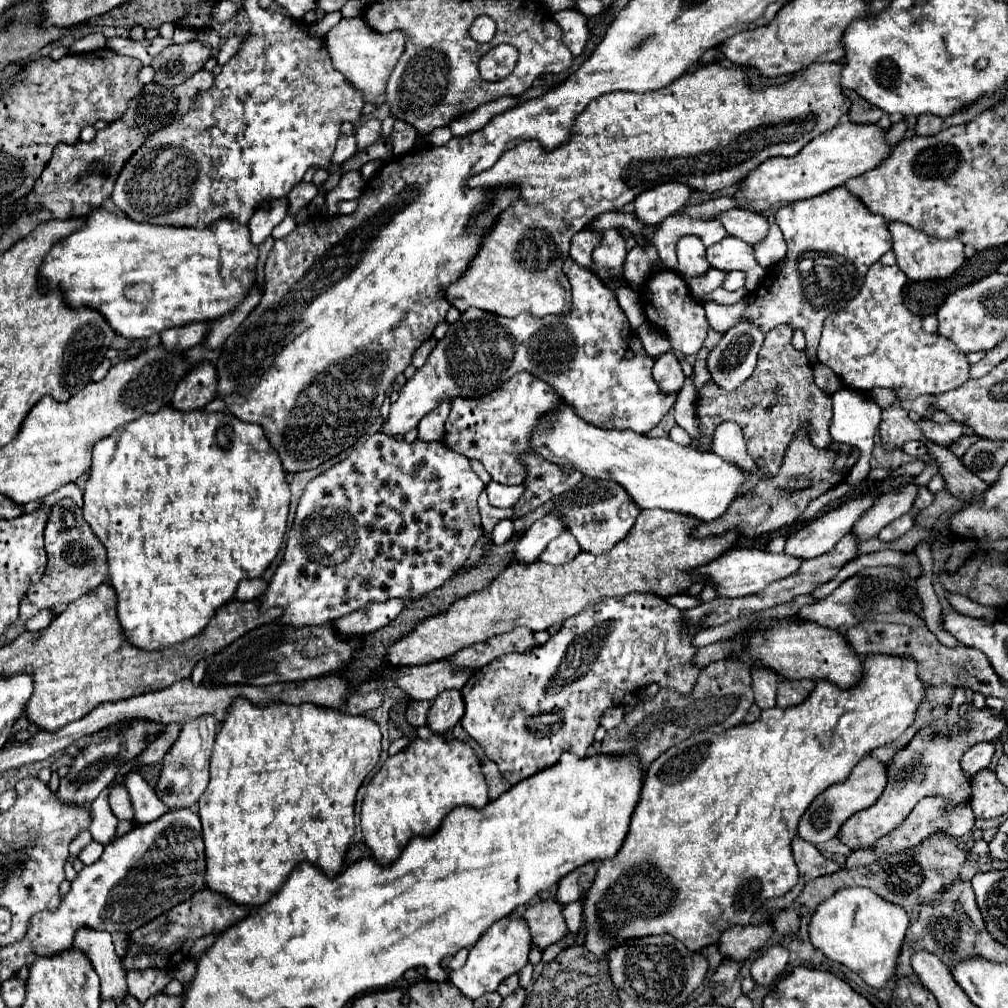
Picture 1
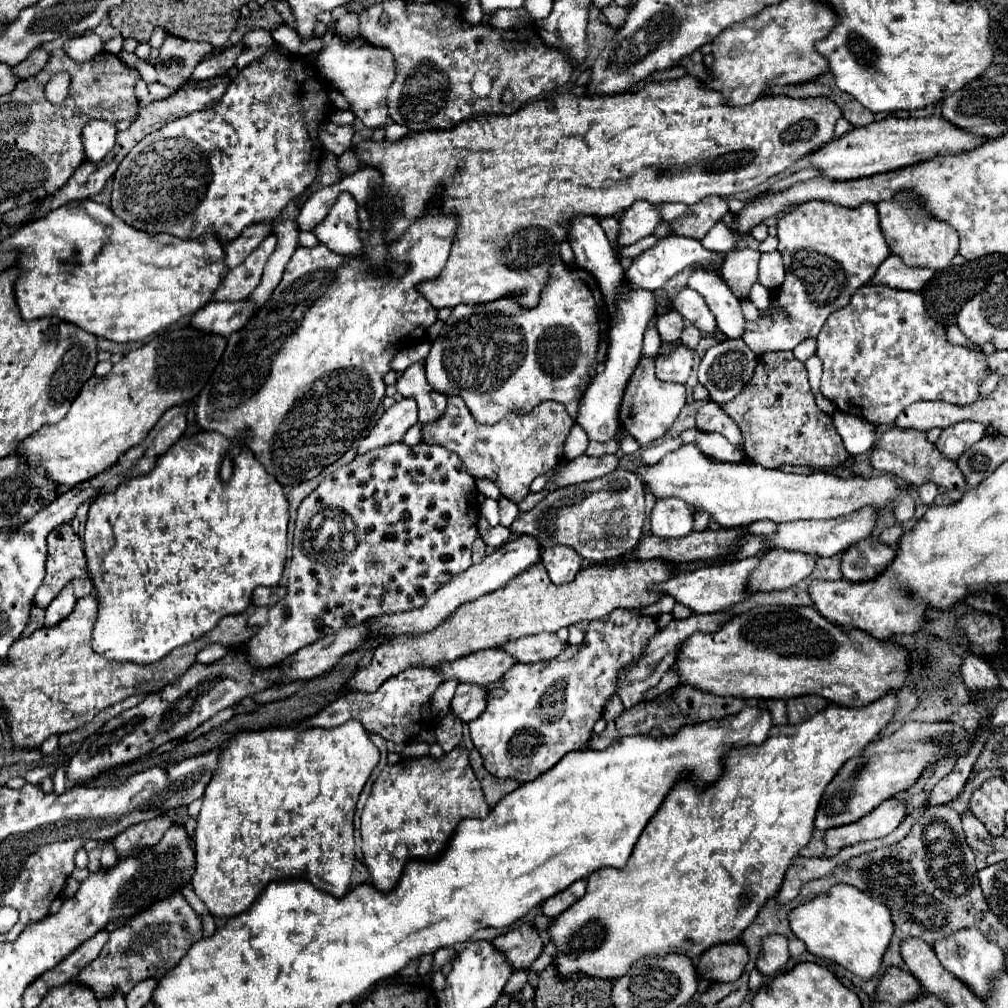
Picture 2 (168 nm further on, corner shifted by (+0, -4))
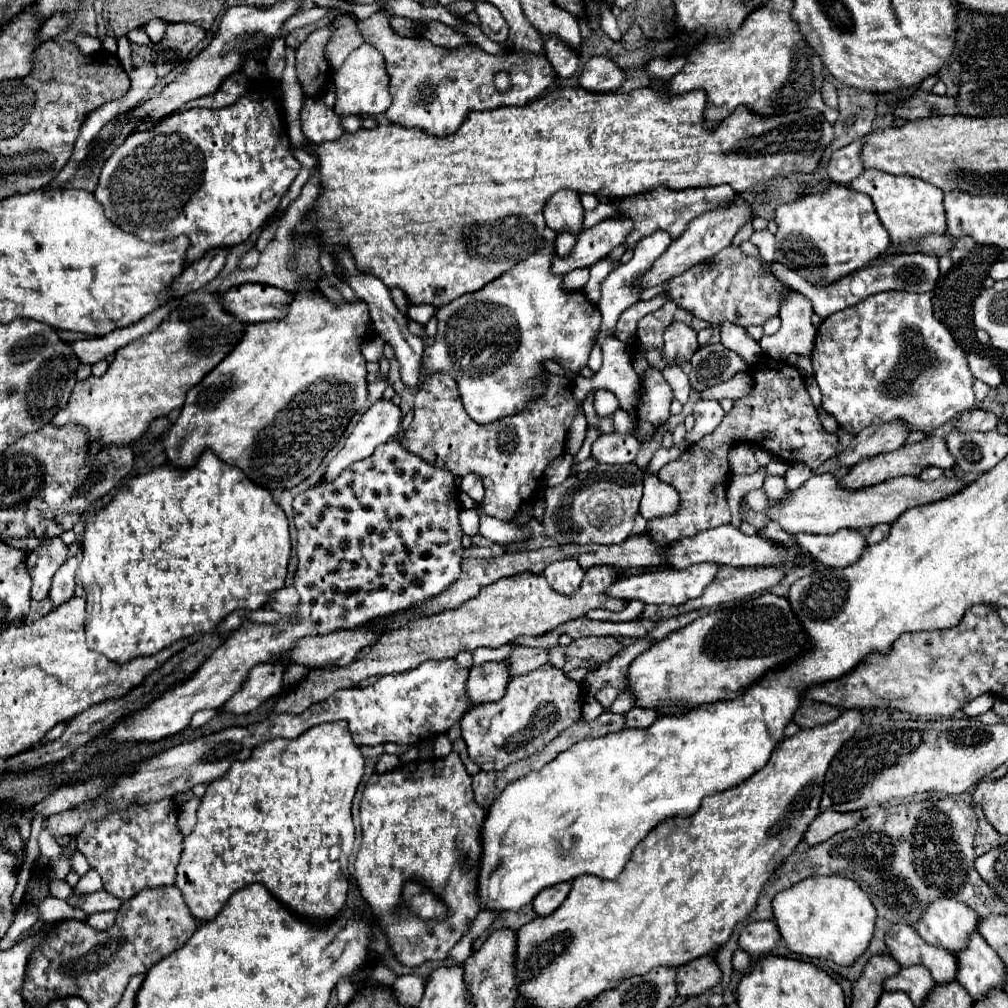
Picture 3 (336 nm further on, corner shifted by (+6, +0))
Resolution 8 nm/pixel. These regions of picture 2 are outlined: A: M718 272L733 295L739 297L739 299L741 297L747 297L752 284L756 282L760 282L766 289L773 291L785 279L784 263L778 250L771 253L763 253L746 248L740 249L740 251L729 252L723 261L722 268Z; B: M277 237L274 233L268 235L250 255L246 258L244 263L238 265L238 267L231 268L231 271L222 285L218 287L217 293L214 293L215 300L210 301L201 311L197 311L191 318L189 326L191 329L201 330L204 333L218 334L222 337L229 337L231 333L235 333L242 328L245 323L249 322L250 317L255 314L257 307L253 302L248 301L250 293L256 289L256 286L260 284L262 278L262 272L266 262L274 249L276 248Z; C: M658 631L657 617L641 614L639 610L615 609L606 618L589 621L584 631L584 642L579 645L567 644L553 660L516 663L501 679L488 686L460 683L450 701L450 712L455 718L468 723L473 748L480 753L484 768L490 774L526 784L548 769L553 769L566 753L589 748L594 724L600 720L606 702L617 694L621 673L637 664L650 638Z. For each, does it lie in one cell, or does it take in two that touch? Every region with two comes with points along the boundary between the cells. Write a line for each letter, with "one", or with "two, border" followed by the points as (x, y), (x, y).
A: two, border (760, 252), (757, 262), (756, 278), (758, 281)
B: two, border (215, 300), (228, 302), (246, 300)
C: two, border (485, 686), (485, 707), (475, 718), (467, 722)

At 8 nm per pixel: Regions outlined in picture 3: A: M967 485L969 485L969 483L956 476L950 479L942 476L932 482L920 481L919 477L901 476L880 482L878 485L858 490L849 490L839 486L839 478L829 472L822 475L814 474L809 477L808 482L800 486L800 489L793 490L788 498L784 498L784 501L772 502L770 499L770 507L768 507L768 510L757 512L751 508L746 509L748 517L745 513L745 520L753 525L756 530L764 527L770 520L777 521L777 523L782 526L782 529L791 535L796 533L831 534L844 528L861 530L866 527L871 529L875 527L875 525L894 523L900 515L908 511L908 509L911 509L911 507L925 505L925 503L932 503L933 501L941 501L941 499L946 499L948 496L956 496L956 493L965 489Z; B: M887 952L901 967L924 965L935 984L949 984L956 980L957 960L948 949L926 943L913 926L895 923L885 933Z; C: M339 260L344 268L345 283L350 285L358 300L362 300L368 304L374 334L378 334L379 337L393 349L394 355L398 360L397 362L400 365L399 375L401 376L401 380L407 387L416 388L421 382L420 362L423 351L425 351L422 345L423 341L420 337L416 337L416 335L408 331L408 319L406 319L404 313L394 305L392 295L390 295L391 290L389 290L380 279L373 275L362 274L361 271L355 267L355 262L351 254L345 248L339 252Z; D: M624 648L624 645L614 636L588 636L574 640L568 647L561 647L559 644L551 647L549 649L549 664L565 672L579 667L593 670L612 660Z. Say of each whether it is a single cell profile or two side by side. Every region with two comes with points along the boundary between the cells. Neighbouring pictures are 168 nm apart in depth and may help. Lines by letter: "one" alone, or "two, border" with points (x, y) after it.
A: one
B: one
C: one
D: one

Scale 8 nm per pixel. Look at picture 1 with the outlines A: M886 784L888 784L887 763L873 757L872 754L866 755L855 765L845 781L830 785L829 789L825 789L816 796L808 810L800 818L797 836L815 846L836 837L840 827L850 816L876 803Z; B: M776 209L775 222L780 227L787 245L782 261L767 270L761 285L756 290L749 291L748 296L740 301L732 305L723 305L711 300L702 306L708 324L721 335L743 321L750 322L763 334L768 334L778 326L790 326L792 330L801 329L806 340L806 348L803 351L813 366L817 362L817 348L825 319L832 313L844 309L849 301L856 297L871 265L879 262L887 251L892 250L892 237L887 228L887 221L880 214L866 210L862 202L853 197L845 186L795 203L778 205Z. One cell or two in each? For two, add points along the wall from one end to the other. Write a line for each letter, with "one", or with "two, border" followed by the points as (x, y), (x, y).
A: one
B: one

